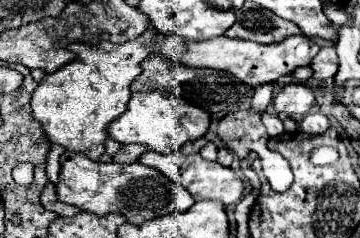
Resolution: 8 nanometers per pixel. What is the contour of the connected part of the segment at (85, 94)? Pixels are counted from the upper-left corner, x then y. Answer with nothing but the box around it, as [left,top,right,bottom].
[31,28,155,160]

